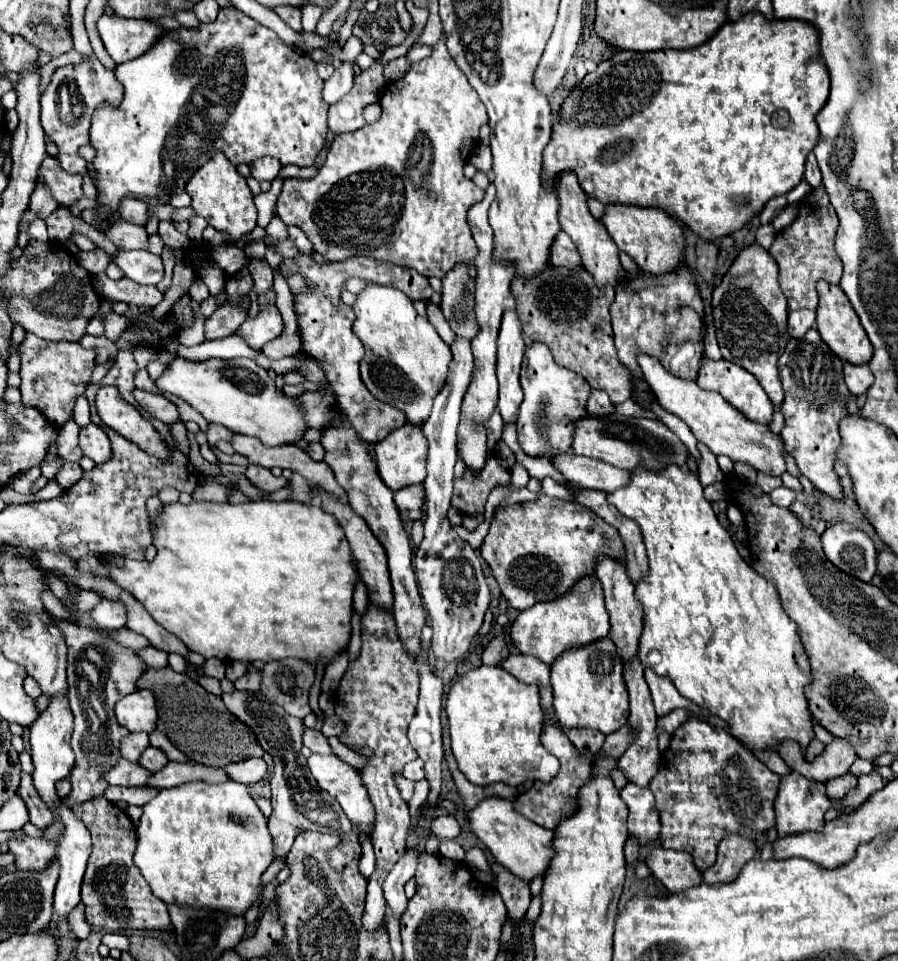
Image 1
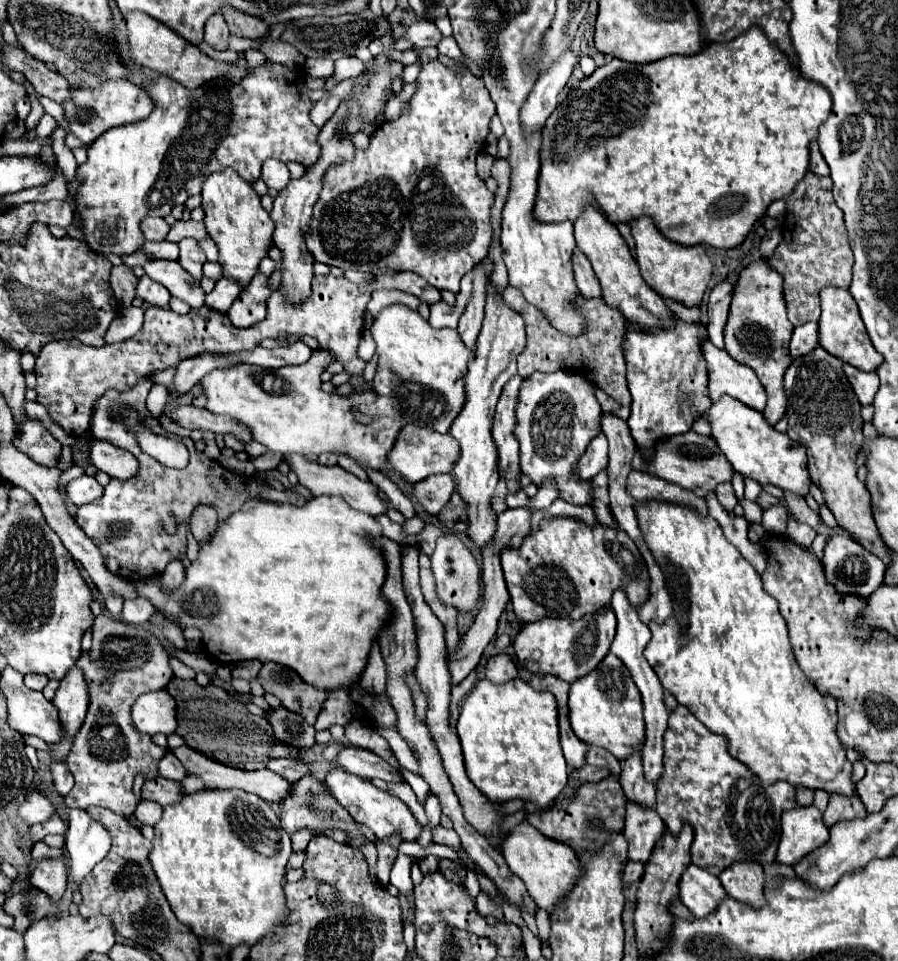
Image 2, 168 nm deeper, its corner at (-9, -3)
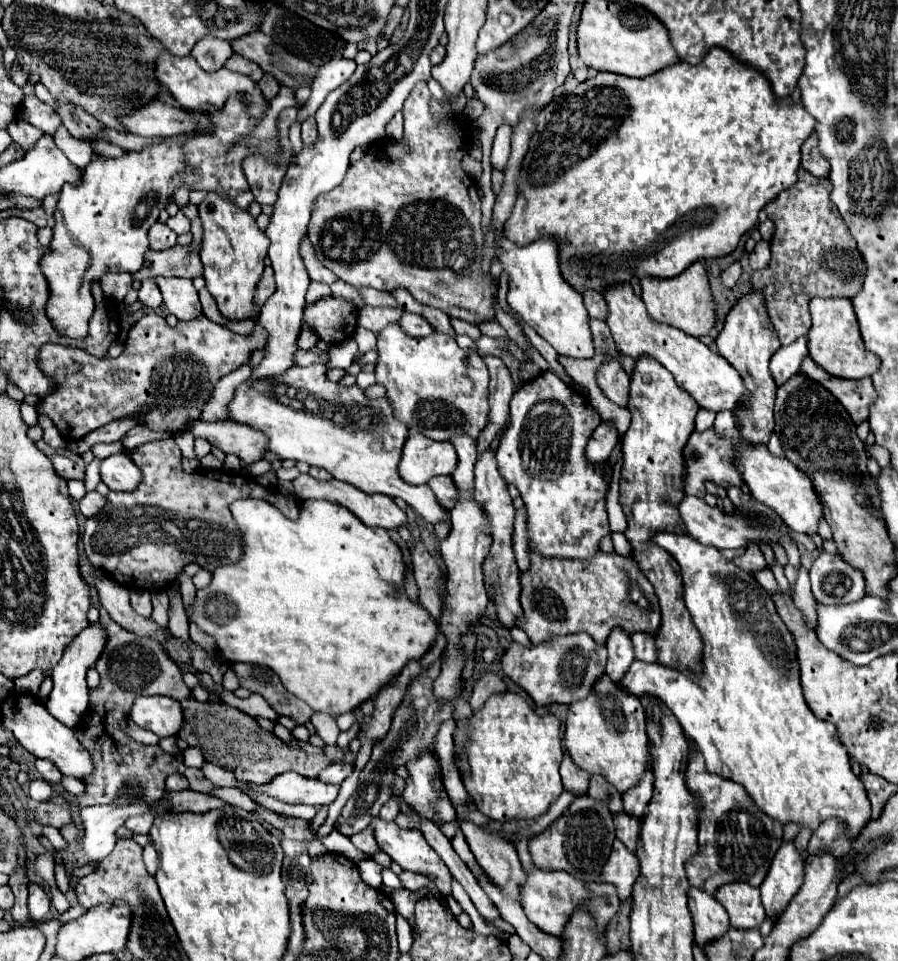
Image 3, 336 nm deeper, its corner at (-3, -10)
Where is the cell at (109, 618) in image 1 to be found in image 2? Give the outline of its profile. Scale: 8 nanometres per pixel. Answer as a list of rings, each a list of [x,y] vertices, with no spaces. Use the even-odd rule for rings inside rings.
[[[136,597],[136,599],[124,601],[124,609],[122,609],[120,619],[128,625],[144,625],[152,613],[154,613],[152,603],[148,599]]]

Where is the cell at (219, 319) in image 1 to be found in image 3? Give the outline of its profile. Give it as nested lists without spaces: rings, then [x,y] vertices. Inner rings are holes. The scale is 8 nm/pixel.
[[[266,266],[264,268],[264,276],[262,276],[260,284],[258,284],[258,292],[256,292],[258,308],[264,306],[264,302],[274,294],[274,290],[276,290],[276,286],[274,286],[274,272],[272,272],[270,266]]]

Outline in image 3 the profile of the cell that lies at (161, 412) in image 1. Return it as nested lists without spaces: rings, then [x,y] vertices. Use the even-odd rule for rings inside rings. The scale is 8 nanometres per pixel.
[[[196,420],[188,426],[188,432],[196,438],[206,438],[214,448],[220,448],[224,454],[238,456],[242,464],[254,464],[266,454],[266,436],[258,434],[258,430],[242,422]]]

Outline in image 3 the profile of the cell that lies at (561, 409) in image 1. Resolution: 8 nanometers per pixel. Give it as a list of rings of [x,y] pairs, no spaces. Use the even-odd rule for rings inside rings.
[[[542,372],[534,382],[524,384],[510,402],[512,424],[504,432],[504,438],[496,450],[498,470],[508,484],[514,484],[524,500],[528,512],[528,550],[544,558],[570,558],[590,560],[600,550],[600,540],[610,534],[606,494],[610,482],[606,480],[609,460],[593,466],[586,458],[586,442],[594,428],[602,422],[598,412],[590,406],[588,398],[578,394],[574,388],[564,384],[552,372]]]

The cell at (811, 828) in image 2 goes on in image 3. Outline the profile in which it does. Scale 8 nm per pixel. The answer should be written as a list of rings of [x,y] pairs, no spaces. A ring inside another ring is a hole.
[[[784,842],[772,860],[766,880],[760,884],[766,916],[778,920],[792,896],[800,890],[804,878],[804,860],[792,842]]]

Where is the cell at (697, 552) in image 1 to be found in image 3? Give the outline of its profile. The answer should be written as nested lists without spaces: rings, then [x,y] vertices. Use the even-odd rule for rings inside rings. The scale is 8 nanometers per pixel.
[[[668,532],[656,534],[654,542],[668,550],[682,568],[686,608],[692,614],[704,642],[704,670],[698,678],[690,670],[678,672],[658,666],[656,662],[646,664],[634,660],[626,678],[622,678],[618,686],[634,696],[648,692],[660,698],[674,712],[684,728],[684,734],[694,740],[696,748],[706,758],[708,772],[742,784],[758,810],[766,816],[782,824],[796,822],[798,826],[810,830],[816,830],[826,818],[838,818],[846,822],[850,838],[856,838],[870,820],[866,790],[860,778],[852,772],[850,756],[838,738],[836,726],[816,718],[802,696],[794,638],[778,616],[772,596],[756,582],[754,576],[722,558],[722,554],[712,546],[704,546],[690,536],[676,536]]]

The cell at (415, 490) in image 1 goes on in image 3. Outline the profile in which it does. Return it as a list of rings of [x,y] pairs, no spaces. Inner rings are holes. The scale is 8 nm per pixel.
[[[436,476],[428,482],[428,486],[432,488],[432,492],[436,494],[438,502],[446,508],[452,510],[452,506],[456,506],[458,502],[458,488],[452,480],[452,476]]]

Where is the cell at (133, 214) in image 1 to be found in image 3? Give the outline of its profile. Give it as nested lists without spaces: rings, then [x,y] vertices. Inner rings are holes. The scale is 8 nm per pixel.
[[[156,222],[150,232],[148,232],[148,240],[150,240],[150,248],[152,250],[168,250],[172,246],[176,246],[176,234],[162,222]]]

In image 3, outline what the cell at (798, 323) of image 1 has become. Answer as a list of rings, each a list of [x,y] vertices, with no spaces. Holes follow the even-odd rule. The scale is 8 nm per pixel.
[[[798,338],[790,346],[782,346],[780,350],[774,352],[770,360],[770,372],[776,386],[782,386],[782,382],[786,382],[790,376],[800,372],[800,364],[804,356],[808,356],[806,338]]]

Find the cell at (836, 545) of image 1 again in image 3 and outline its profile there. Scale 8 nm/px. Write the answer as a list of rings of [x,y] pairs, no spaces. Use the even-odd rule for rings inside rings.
[[[820,552],[810,568],[812,594],[820,604],[850,604],[864,598],[864,578],[842,560],[840,554],[832,556]]]

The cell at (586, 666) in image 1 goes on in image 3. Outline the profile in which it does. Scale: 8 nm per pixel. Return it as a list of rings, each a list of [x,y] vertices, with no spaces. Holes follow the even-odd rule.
[[[602,676],[586,700],[568,708],[564,746],[580,770],[606,778],[620,794],[634,788],[648,768],[646,714],[638,696],[622,692],[608,676]]]

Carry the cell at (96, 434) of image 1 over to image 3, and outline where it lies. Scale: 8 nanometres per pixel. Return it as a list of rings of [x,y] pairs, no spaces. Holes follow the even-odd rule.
[[[126,452],[104,458],[100,466],[100,476],[102,476],[102,482],[114,492],[136,490],[142,482],[142,472]]]

